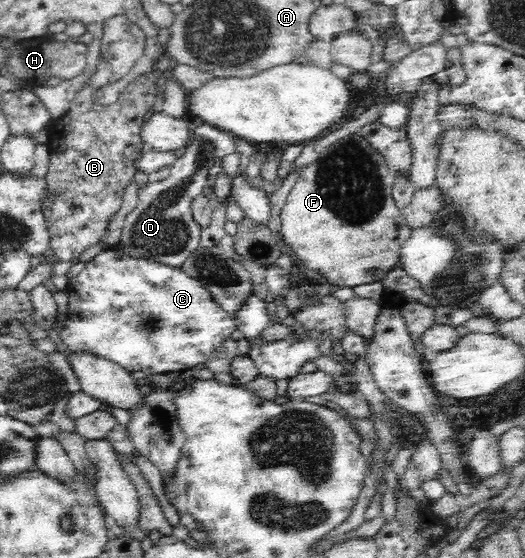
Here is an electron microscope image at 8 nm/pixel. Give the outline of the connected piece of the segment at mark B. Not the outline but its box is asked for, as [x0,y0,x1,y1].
[18,75,157,291]

